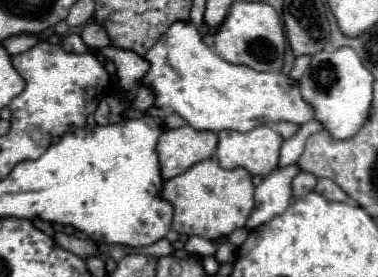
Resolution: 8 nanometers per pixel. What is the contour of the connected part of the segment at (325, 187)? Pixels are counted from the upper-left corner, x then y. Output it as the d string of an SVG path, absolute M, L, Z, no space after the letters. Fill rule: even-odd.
M320 178L318 184L316 184L316 188L314 188L314 192L320 192L328 200L340 200L340 202L348 200L348 196L344 194L344 190L338 184L334 184L332 180L328 180L328 178Z

